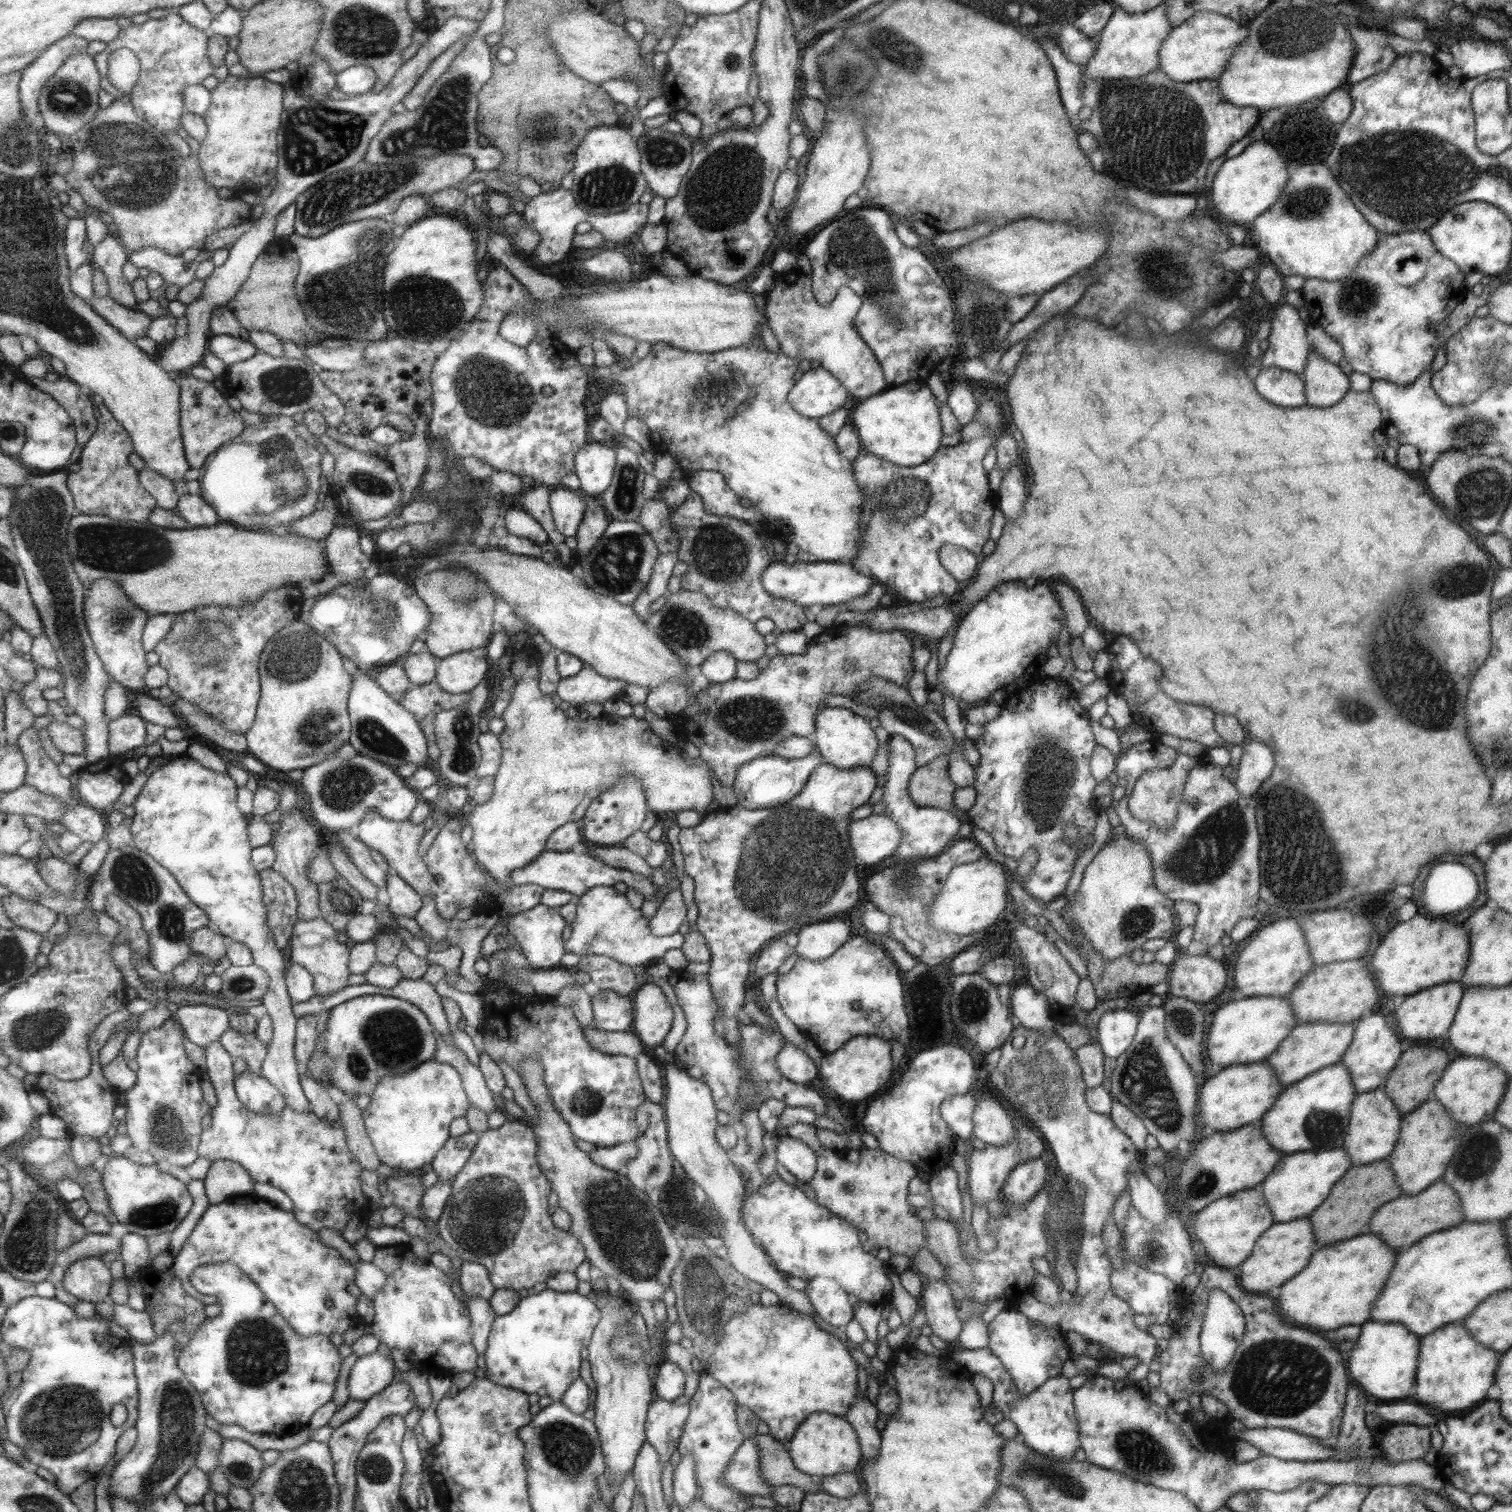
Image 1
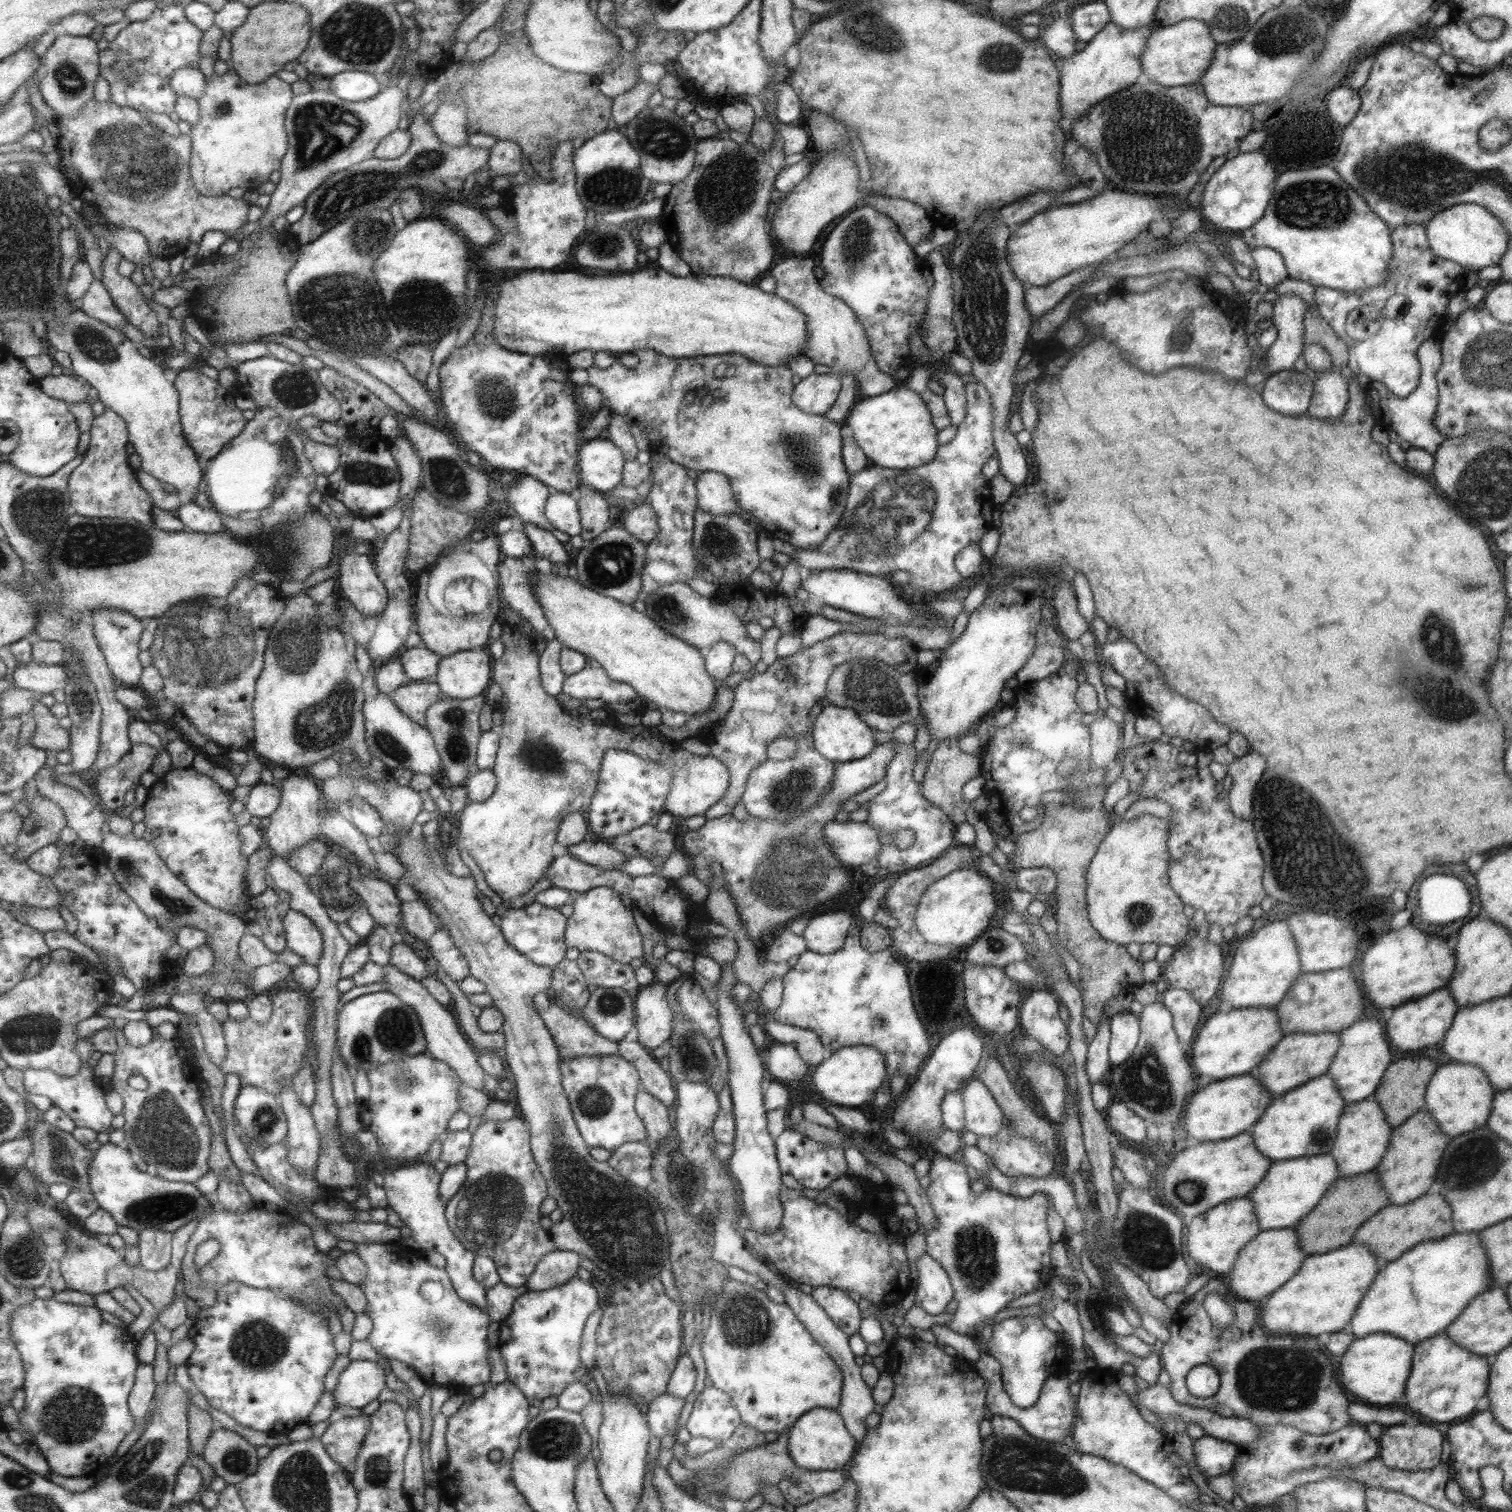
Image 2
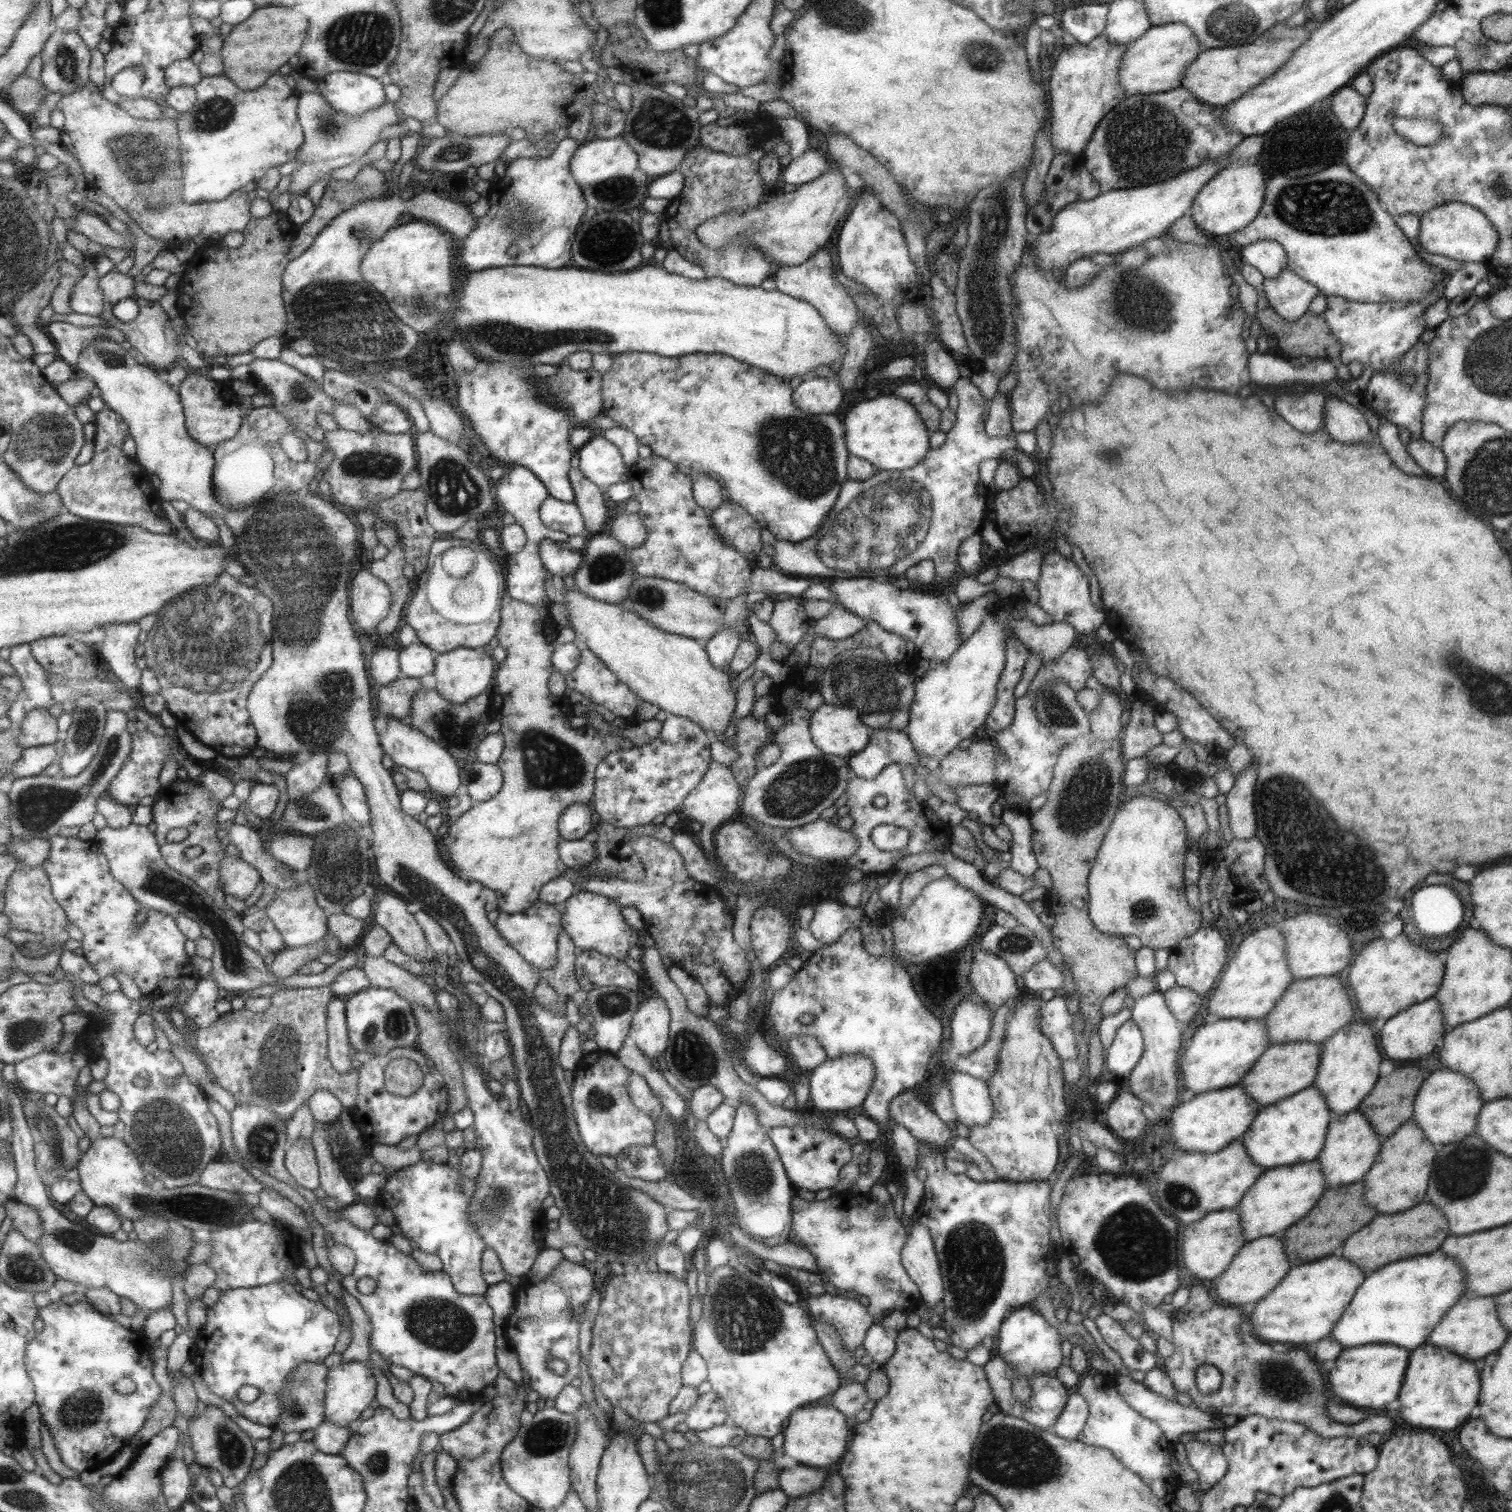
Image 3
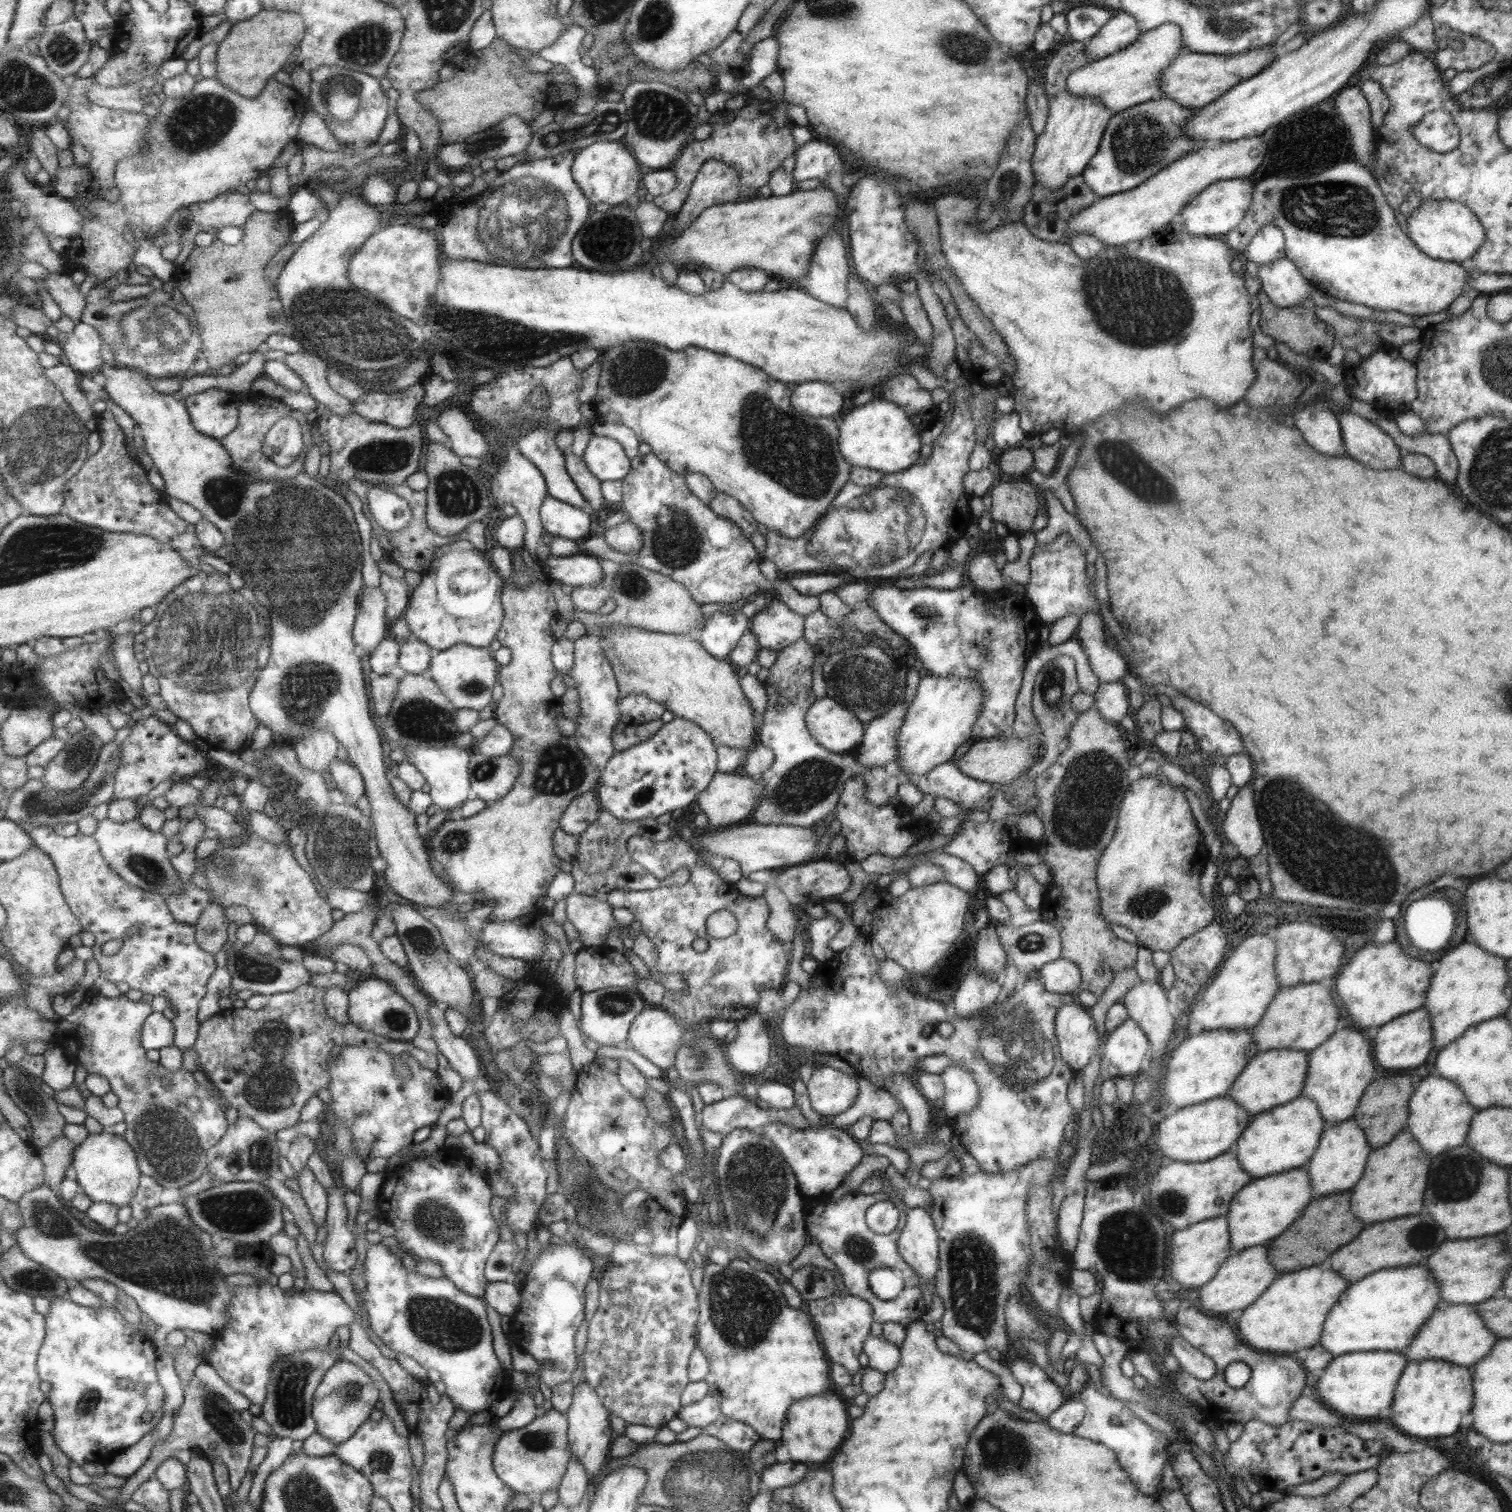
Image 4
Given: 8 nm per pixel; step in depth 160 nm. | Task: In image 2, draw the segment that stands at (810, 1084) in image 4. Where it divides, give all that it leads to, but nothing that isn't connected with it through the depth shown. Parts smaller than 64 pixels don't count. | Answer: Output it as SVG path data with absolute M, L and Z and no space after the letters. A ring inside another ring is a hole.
M845 1046L827 1055L818 1066L811 1069L811 1080L821 1099L844 1107L857 1107L871 1101L885 1079L885 1062L873 1046Z

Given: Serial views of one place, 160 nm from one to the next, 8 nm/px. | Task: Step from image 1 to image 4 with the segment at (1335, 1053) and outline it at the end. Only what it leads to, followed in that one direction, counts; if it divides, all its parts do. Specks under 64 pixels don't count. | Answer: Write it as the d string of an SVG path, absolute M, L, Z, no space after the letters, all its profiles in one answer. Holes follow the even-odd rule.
M1293 1049L1256 1051L1255 1057L1247 1062L1231 1085L1227 1096L1241 1106L1251 1118L1276 1106L1287 1104L1301 1095L1308 1054L1307 1051Z

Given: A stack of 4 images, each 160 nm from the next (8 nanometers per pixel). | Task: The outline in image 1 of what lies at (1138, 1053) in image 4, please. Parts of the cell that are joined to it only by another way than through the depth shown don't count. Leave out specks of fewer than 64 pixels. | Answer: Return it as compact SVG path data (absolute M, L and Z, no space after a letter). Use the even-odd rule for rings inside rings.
M1131 1008L1107 1010L1099 1016L1096 1040L1104 1056L1117 1058L1129 1048L1138 1023L1138 1013Z

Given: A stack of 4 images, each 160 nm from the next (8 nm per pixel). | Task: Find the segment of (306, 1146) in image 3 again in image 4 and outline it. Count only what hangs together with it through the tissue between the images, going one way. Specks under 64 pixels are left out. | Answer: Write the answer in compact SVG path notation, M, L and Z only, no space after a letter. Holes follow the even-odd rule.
M307 1165L297 1178L302 1196L313 1213L317 1226L327 1223L329 1196L328 1190L319 1182L314 1170Z

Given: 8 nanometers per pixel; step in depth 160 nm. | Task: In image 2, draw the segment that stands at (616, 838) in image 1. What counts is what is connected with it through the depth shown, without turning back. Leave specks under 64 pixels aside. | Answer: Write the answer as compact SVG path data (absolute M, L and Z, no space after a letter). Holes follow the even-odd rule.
M607 749L600 760L595 792L585 811L590 837L611 840L643 826L652 815L660 814L671 779L670 770L658 762L639 758L624 750Z

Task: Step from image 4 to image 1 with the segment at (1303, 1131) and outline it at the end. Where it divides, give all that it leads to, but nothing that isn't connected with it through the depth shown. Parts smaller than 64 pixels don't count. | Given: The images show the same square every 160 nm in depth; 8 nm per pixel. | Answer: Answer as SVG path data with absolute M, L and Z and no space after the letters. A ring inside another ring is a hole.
M1341 1063L1316 1070L1283 1088L1271 1109L1263 1114L1260 1129L1267 1142L1283 1154L1339 1148L1346 1135L1349 1109L1356 1093L1351 1076Z

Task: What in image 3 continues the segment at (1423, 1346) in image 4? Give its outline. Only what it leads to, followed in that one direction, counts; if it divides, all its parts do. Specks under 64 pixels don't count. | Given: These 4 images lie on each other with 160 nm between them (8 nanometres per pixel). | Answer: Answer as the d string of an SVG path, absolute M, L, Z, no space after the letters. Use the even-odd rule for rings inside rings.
M1465 1293L1453 1306L1440 1318L1426 1338L1429 1343L1439 1348L1457 1353L1465 1360L1480 1363L1488 1354L1499 1350L1508 1335L1508 1330L1499 1324L1499 1317L1495 1308L1496 1295L1479 1296L1475 1293Z

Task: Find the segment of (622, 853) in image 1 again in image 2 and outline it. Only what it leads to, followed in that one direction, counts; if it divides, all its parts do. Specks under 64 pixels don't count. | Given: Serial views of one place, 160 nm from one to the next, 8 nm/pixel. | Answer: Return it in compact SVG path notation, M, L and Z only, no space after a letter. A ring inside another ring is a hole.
M589 836L577 844L567 846L566 852L577 858L579 862L609 870L618 868L627 861L627 856L613 849L609 841L605 842Z

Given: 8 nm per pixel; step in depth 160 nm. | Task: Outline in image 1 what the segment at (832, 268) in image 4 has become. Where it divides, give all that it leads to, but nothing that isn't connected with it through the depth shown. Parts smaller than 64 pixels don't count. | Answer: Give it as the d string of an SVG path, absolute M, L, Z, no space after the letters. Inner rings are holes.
M796 267L784 273L774 273L773 289L764 295L764 314L778 350L798 360L819 361L820 367L829 371L855 398L863 400L889 388L875 355L859 338L852 323L860 307L860 298L845 286L838 299L821 306L813 298L811 283L810 275L801 273Z

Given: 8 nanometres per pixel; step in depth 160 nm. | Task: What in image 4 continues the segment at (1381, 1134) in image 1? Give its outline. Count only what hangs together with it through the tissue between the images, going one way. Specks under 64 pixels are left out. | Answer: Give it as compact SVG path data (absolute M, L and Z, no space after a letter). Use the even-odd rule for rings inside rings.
M1353 1118L1330 1125L1325 1124L1317 1148L1305 1164L1313 1196L1325 1196L1351 1190L1355 1182L1361 1178L1363 1166L1366 1165L1371 1151L1372 1148L1368 1145L1363 1129Z

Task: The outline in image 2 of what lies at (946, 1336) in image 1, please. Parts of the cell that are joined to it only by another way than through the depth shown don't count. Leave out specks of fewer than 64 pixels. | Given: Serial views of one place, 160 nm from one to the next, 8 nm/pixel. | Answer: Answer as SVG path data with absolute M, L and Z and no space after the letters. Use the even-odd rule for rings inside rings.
M928 1254L916 1262L916 1273L918 1277L913 1285L914 1305L931 1316L941 1314L953 1297L947 1273Z

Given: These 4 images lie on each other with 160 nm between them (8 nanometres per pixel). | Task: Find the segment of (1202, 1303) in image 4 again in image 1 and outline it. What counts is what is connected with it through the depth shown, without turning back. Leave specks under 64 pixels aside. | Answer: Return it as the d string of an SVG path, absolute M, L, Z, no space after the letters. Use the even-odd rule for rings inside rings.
M1301 1216L1292 1221L1273 1223L1255 1241L1251 1254L1240 1264L1240 1285L1255 1294L1269 1290L1271 1286L1281 1286L1286 1280L1294 1278L1295 1274L1307 1266L1312 1252L1317 1247L1310 1220Z

